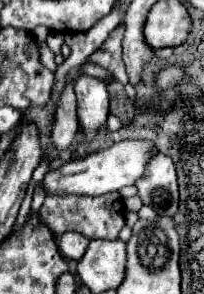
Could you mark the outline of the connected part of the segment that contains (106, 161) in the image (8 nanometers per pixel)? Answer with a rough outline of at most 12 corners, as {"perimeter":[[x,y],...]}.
{"perimeter":[[117,141],[43,179],[45,193],[105,195],[145,175],[153,141]]}

